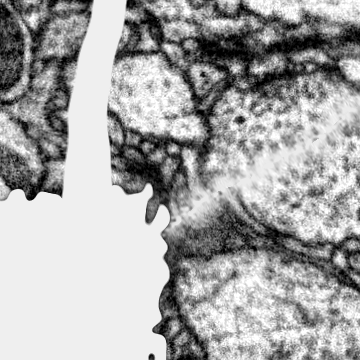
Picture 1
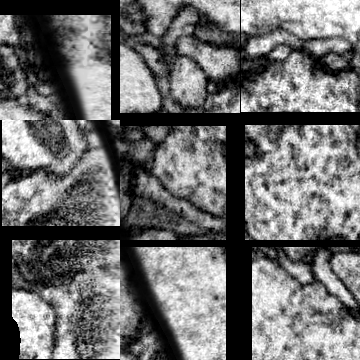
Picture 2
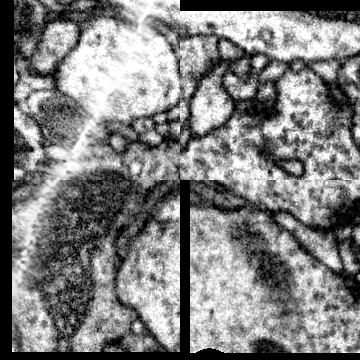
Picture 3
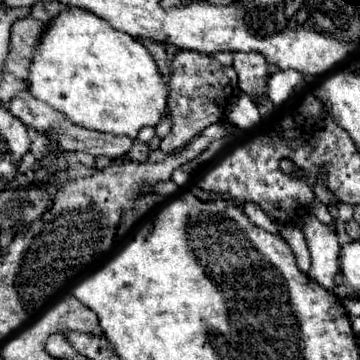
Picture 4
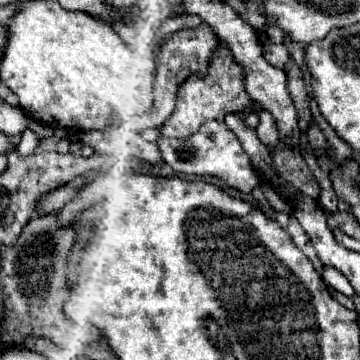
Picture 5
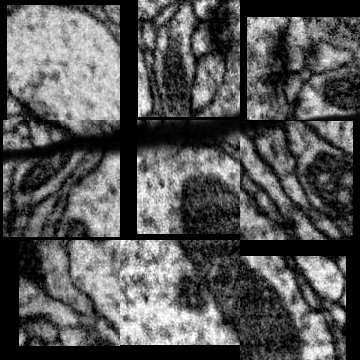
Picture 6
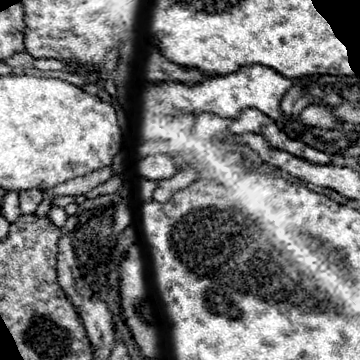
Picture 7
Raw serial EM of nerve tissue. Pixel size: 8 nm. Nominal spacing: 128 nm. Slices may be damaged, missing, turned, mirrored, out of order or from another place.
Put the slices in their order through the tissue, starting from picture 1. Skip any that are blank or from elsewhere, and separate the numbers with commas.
1, 2, 3, 4, 5, 6, 7

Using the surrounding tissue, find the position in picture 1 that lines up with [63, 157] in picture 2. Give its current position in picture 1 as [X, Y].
[4, 172]

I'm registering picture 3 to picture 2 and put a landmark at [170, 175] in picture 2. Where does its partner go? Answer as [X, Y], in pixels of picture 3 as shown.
[202, 174]

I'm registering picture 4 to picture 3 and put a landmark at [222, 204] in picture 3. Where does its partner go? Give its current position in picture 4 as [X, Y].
[197, 207]

